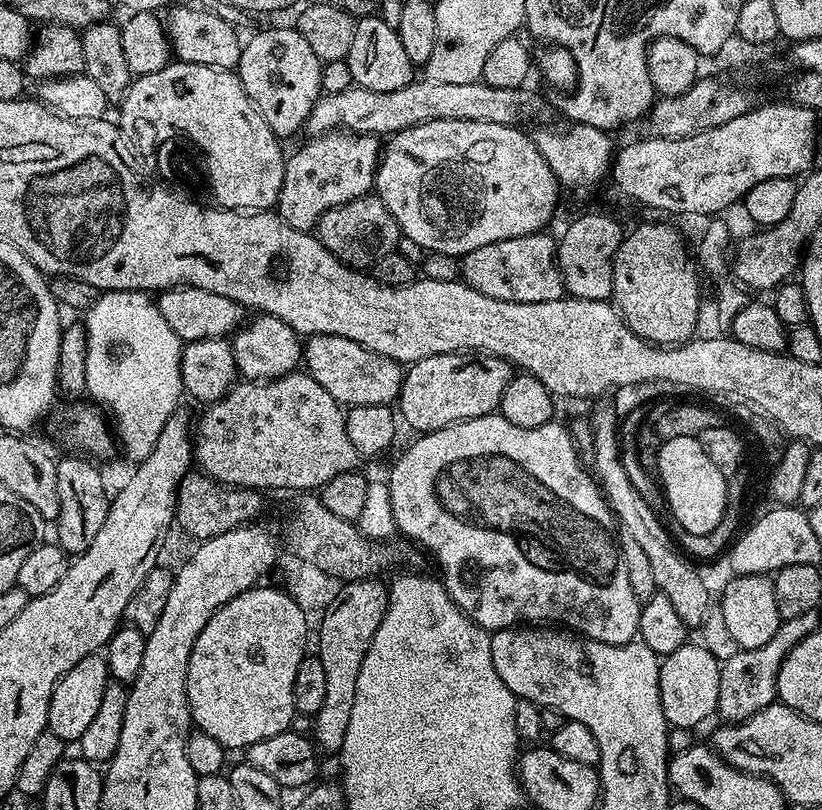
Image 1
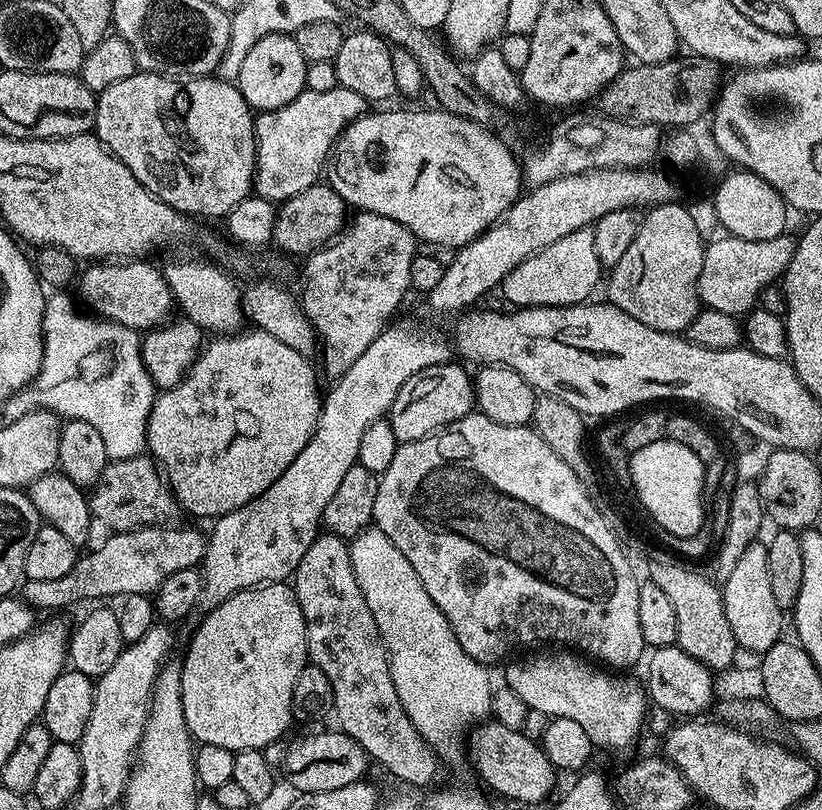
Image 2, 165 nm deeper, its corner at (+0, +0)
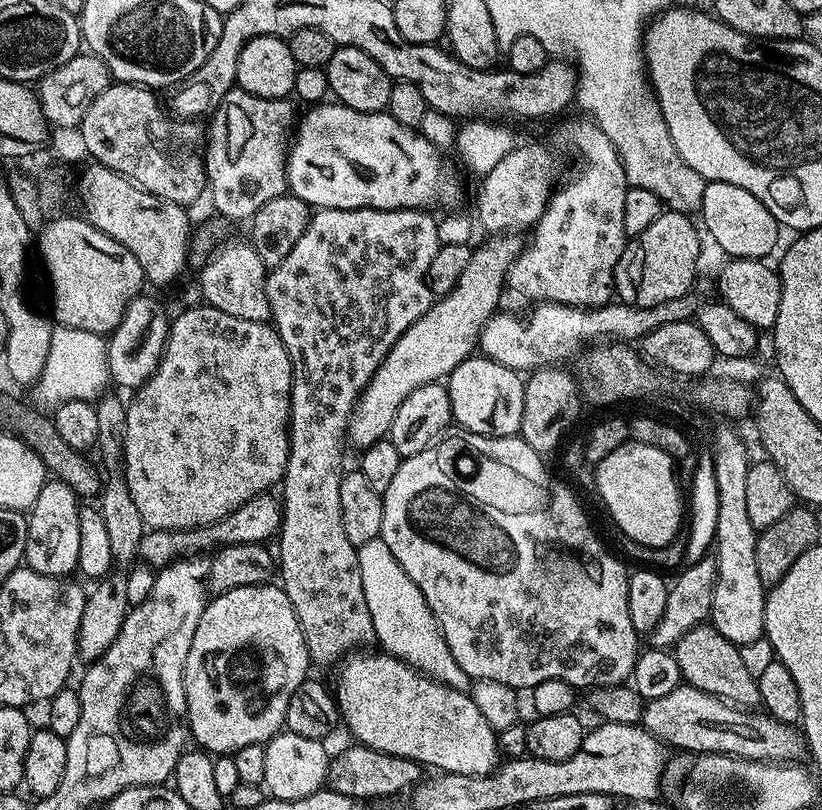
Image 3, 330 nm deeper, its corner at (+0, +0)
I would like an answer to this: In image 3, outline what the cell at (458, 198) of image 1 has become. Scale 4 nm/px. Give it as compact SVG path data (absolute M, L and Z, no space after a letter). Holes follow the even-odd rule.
M325 102L309 107L299 117L288 150L287 191L302 198L313 209L395 208L435 209L435 204L452 188L448 168L440 161L440 152L415 128L400 124L390 112L363 112L339 102Z

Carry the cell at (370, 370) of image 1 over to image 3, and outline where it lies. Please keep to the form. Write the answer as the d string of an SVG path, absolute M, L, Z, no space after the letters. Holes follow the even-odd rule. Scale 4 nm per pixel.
M236 240L225 248L217 247L214 254L209 255L203 261L204 269L200 272L200 292L204 295L203 303L210 308L222 310L222 314L234 314L234 318L246 318L247 320L267 321L270 317L270 302L266 302L264 282L266 269L262 258L252 249L251 243Z

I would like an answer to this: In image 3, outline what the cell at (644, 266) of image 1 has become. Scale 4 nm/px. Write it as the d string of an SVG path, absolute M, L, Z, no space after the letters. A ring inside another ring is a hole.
M671 210L661 211L658 218L654 218L654 223L650 226L646 226L646 230L642 230L642 234L631 237L624 245L624 253L622 258L618 262L616 267L616 282L614 285L614 292L617 297L625 304L632 304L635 308L655 308L656 306L661 306L664 302L673 301L676 298L682 298L683 296L689 295L693 291L692 283L696 280L696 263L700 260L700 236L701 233L698 231L696 233L696 228L692 225L693 217L691 215L685 214L683 212L674 212Z

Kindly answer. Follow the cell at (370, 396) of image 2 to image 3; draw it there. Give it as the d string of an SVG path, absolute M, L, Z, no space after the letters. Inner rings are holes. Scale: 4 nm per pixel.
M496 234L488 238L480 249L477 247L470 262L466 262L466 270L454 290L439 297L430 306L430 310L426 310L426 314L414 322L414 326L410 326L406 334L398 338L398 342L394 342L390 354L382 366L378 366L374 378L370 378L360 401L354 406L346 437L351 447L353 444L356 450L363 450L385 439L392 431L398 406L402 406L402 402L406 402L406 398L410 398L418 386L443 381L467 356L477 351L480 331L497 311L496 303L500 295L506 292L508 271L522 247L520 238L516 234Z

